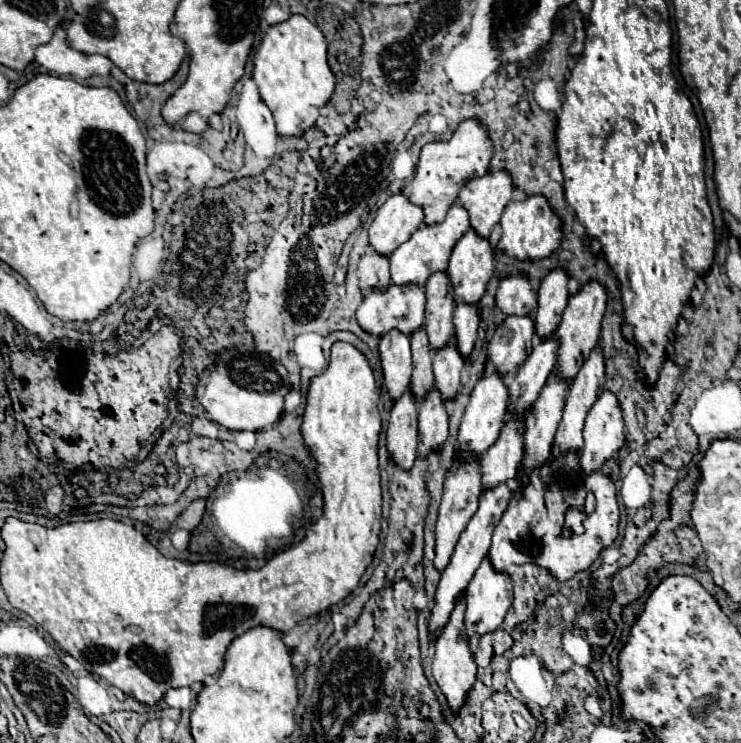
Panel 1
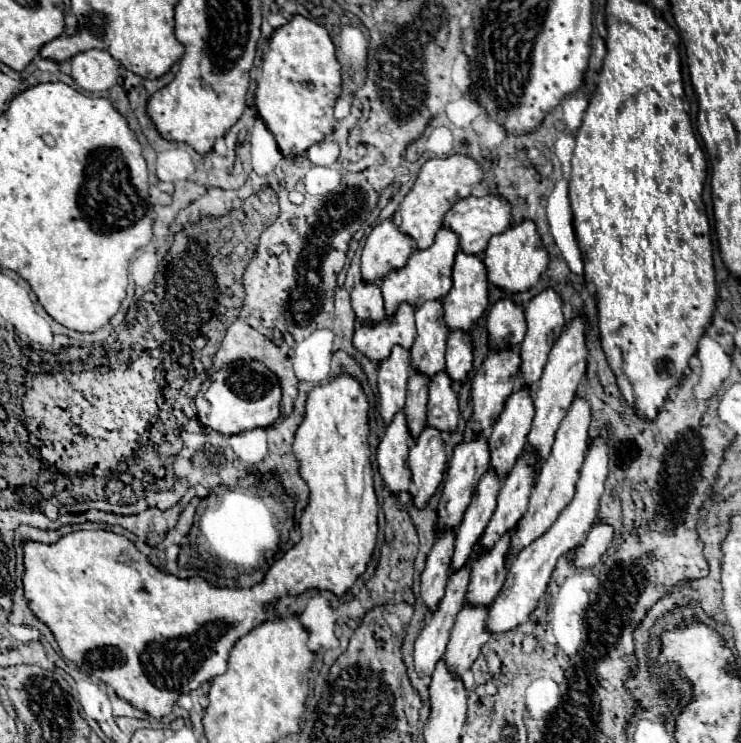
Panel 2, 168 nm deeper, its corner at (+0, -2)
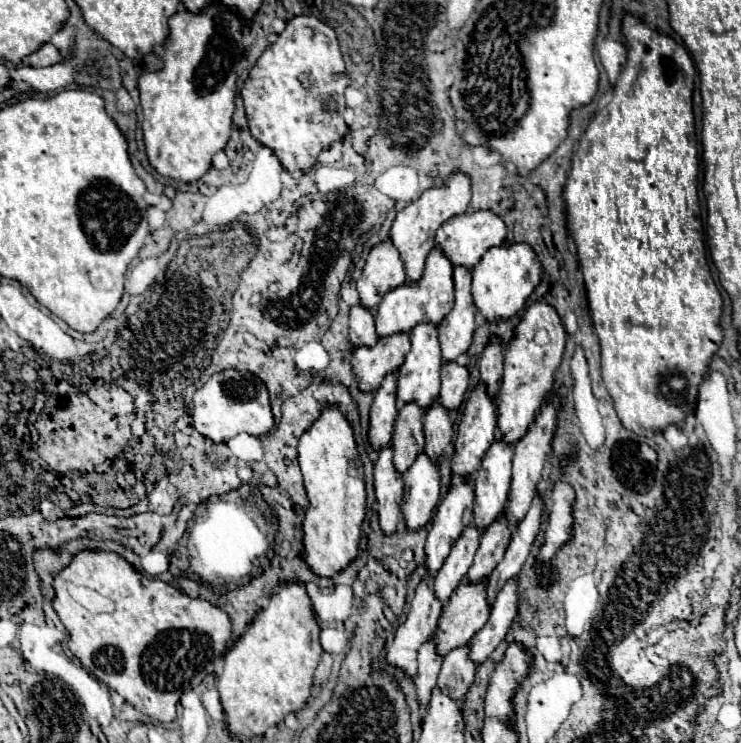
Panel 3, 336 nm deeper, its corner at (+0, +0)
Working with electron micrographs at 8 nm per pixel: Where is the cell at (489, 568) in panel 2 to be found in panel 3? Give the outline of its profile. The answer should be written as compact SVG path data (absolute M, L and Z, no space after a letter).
M467 577L465 581L461 581L461 585L453 591L453 597L449 599L447 607L443 609L443 615L439 619L437 631L435 631L435 645L437 645L437 653L445 655L447 651L467 645L467 641L487 623L489 613L491 613L491 603L487 599L487 581L479 581L477 585L473 585Z

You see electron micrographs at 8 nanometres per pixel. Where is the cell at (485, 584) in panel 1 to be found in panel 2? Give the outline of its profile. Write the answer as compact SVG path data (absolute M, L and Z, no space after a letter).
M463 607L457 615L451 641L445 651L447 671L455 677L461 677L471 669L473 661L479 657L481 647L489 641L489 631L485 631L487 607Z

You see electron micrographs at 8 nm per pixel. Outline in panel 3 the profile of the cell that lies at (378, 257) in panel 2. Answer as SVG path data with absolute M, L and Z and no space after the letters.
M389 239L373 245L363 273L357 279L361 305L375 309L381 303L381 297L401 283L405 283L405 265L397 247Z

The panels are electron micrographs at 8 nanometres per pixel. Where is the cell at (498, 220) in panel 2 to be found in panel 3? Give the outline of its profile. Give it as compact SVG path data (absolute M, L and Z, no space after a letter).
M479 209L479 211L471 211L471 213L461 213L461 215L445 221L445 225L441 225L437 229L435 245L445 251L445 255L453 261L453 265L465 265L471 269L477 265L477 261L483 257L483 253L489 247L501 245L505 241L505 237L507 237L507 227L505 227L503 219L489 209Z

